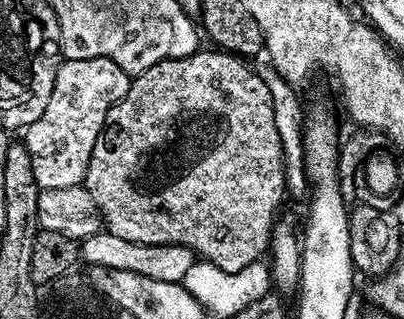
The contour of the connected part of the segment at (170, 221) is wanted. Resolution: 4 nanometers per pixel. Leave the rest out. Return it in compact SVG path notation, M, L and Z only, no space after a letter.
M199 50L190 56L175 60L161 60L156 66L137 73L130 81L130 89L108 110L106 125L96 138L96 146L92 146L92 158L86 171L84 186L98 207L104 221L105 231L116 234L116 238L124 238L137 244L179 244L194 251L195 257L220 266L225 272L244 270L244 266L259 263L267 255L270 236L274 233L274 225L279 219L278 207L282 204L282 196L287 195L286 171L282 161L280 134L276 134L276 118L272 110L272 94L268 90L265 79L257 76L249 68L247 61L233 52L221 50Z

